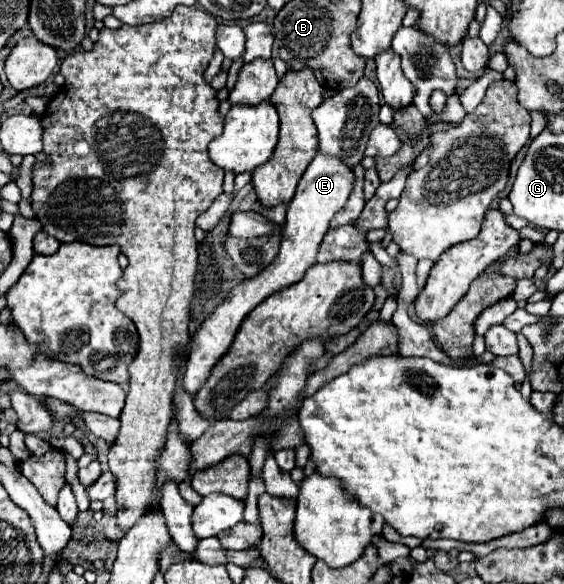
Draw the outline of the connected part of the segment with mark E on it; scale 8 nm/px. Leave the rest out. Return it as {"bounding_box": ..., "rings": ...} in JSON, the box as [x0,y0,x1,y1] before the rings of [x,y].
{"bounding_box":[183,153,355,397],"rings":[[[321,153],[311,161],[311,165],[307,167],[307,171],[303,173],[297,193],[289,203],[289,211],[287,211],[287,219],[283,225],[283,233],[281,233],[281,247],[277,257],[273,259],[273,263],[263,269],[259,275],[249,277],[245,281],[241,281],[239,285],[235,285],[229,295],[225,297],[223,303],[219,303],[215,307],[215,311],[197,327],[197,331],[193,333],[193,343],[191,343],[191,351],[187,357],[187,369],[183,375],[183,389],[193,397],[197,395],[197,391],[203,387],[203,383],[207,381],[213,365],[217,365],[217,361],[229,351],[237,329],[241,327],[243,319],[251,313],[251,309],[255,309],[265,297],[301,281],[301,277],[305,275],[305,271],[315,265],[315,257],[321,245],[321,239],[325,237],[327,229],[329,229],[329,221],[333,219],[333,215],[345,207],[349,193],[353,189],[355,183],[355,175],[353,171],[345,169],[345,165],[341,165],[341,161],[337,161],[337,157],[321,157]]]}

